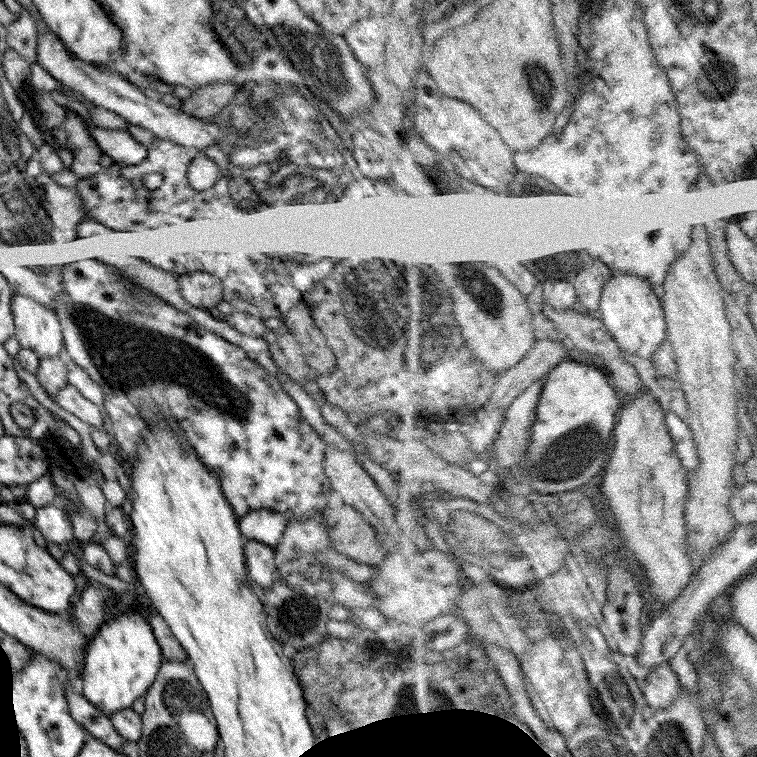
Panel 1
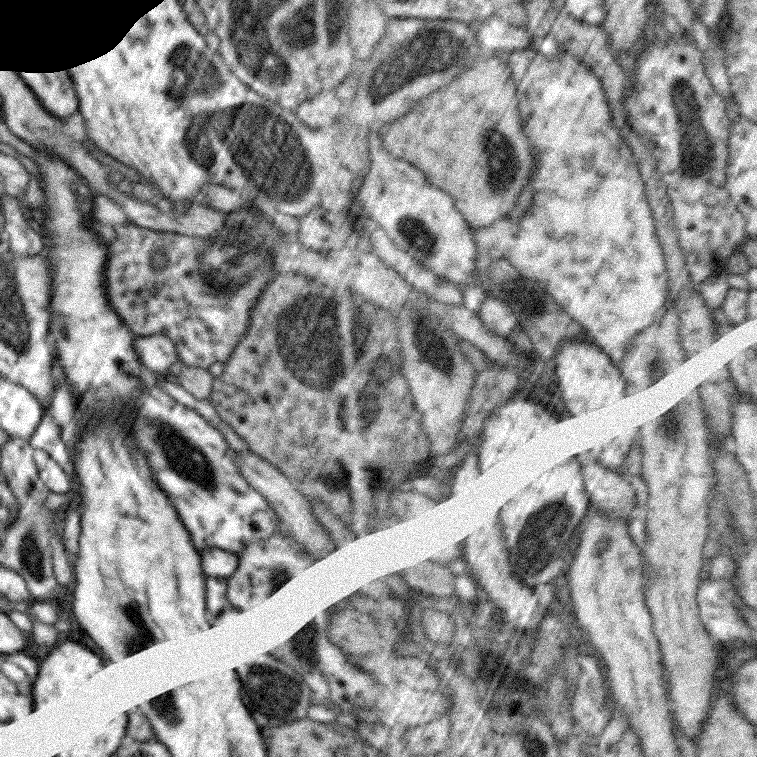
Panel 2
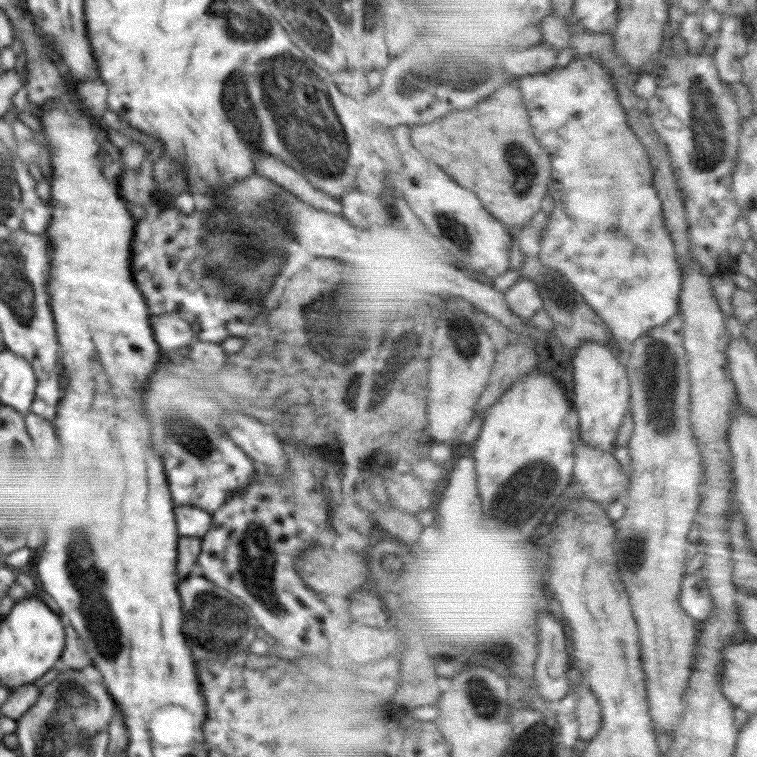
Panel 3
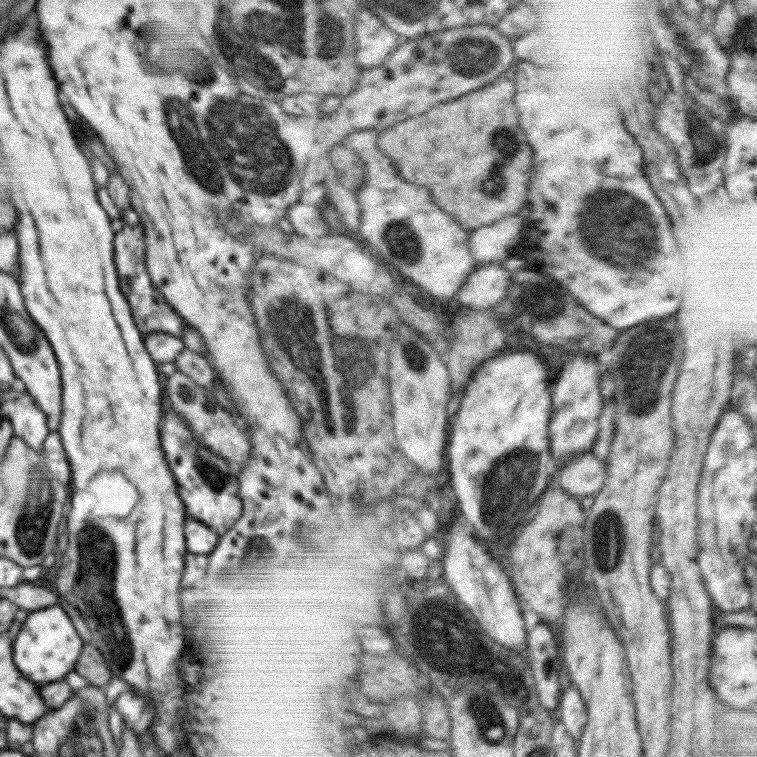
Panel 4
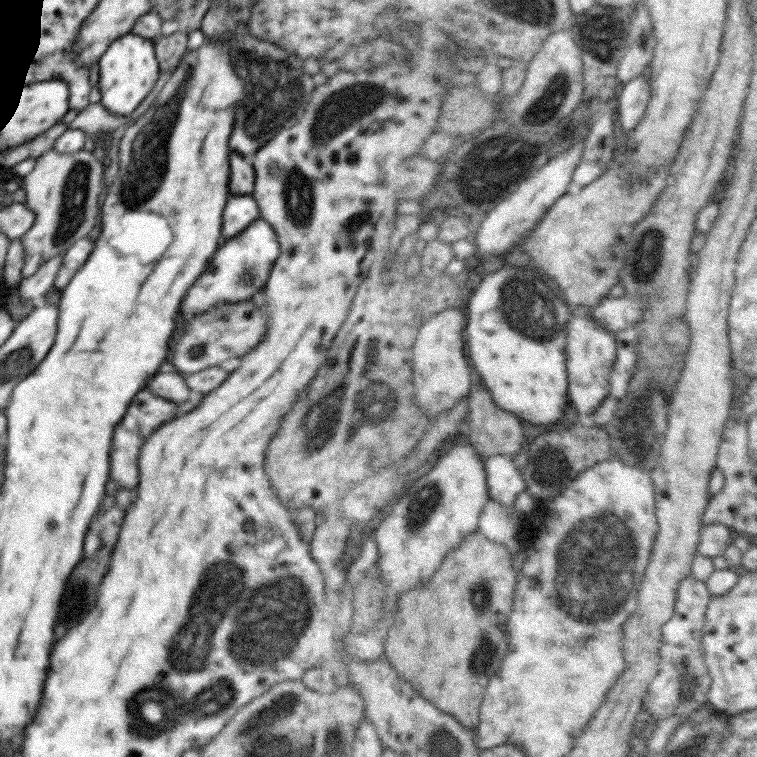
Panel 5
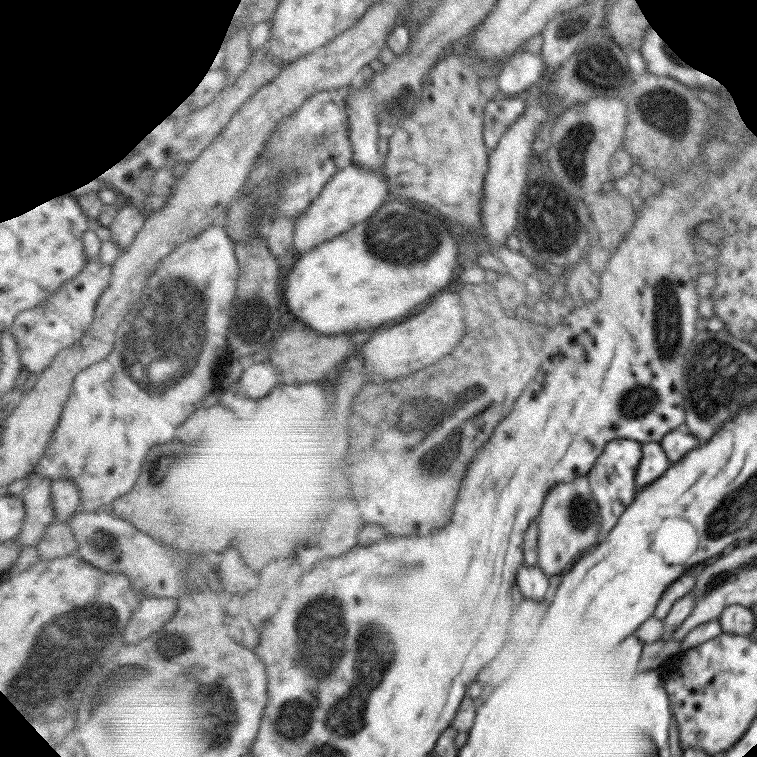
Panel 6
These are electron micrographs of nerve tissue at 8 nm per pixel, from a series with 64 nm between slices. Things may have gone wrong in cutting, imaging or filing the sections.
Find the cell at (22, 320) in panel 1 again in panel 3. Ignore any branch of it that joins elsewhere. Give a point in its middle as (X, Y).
(11, 378)

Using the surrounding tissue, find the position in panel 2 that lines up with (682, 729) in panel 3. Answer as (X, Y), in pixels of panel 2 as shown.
(711, 755)

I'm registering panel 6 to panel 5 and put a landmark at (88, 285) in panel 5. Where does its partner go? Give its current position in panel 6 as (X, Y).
(646, 598)

